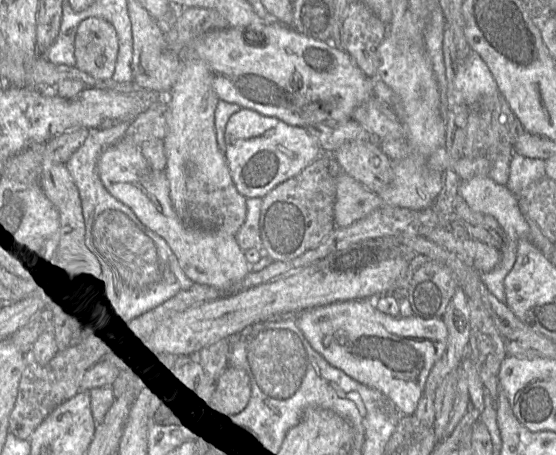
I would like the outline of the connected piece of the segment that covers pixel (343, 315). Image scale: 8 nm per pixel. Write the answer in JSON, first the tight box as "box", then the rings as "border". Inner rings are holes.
{"box":[295,300,447,415],"border":[[[349,300],[318,306],[299,313],[295,318],[306,340],[328,363],[354,380],[387,396],[403,415],[413,415],[428,375],[446,348],[447,328],[442,318],[392,317],[380,312],[373,300]]]}

